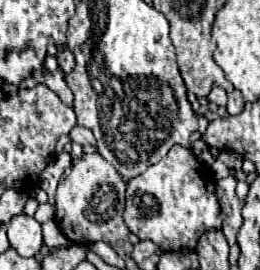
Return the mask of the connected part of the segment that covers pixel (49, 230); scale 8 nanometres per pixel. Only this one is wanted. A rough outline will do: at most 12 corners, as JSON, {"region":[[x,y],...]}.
{"region":[[42,225],[44,245],[50,249],[70,245],[58,225]]}

